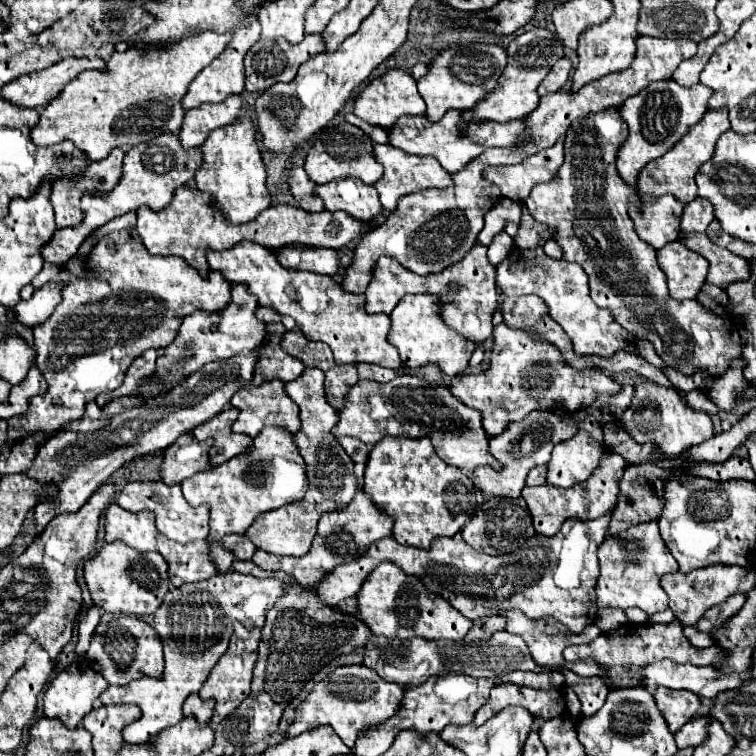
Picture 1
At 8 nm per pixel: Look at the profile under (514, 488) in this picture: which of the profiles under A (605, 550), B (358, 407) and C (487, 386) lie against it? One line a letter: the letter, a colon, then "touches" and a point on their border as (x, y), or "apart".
A: apart
B: touches (493, 457)
C: touches (525, 418)

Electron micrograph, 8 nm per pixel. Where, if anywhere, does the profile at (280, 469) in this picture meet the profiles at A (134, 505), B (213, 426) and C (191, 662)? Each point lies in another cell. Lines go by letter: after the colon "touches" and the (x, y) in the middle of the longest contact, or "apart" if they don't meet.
A: touches (197, 506)
B: touches (235, 456)
C: touches (222, 573)

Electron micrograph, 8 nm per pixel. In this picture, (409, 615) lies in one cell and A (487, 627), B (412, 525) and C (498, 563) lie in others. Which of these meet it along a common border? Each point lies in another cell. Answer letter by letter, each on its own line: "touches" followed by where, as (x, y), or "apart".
A: touches (468, 631)
B: apart
C: touches (421, 583)

